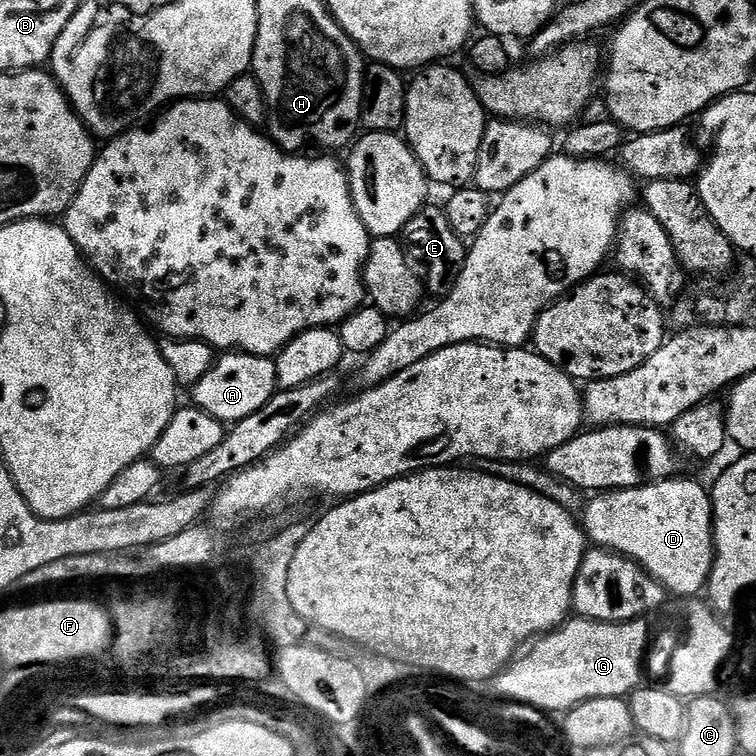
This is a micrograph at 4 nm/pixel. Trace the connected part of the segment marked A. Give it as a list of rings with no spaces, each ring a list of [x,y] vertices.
[[[228,350],[212,364],[206,374],[190,390],[191,403],[215,420],[231,426],[242,418],[250,418],[278,391],[276,361],[267,356],[251,356],[248,352]]]

